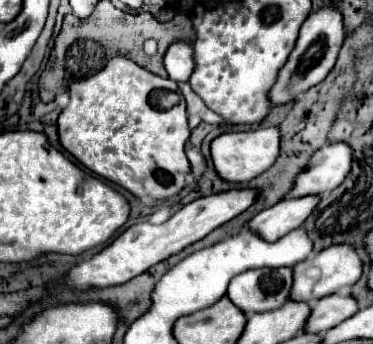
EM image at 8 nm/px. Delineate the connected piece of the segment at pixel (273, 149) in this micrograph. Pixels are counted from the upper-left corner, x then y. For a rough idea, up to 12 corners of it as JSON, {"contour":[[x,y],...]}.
{"contour":[[278,127],[224,133],[210,145],[220,179],[248,183],[274,165]]}

